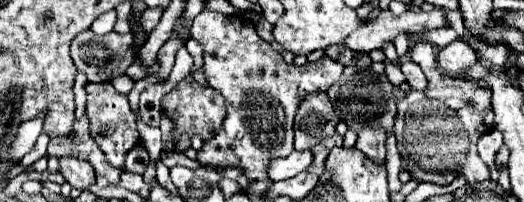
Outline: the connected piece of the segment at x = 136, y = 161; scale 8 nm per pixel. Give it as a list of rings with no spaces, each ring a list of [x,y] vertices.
[[[134,146],[134,150],[130,150],[126,154],[126,162],[124,162],[124,170],[126,172],[134,172],[134,174],[144,174],[148,164],[148,152],[144,146]]]

